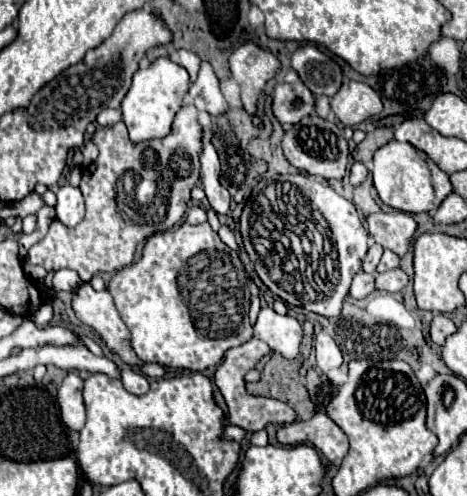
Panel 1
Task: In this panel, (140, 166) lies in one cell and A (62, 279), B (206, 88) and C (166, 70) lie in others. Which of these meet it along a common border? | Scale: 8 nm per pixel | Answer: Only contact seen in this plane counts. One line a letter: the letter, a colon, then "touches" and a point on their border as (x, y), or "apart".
A: touches (71, 270)
B: touches (194, 105)
C: touches (150, 139)

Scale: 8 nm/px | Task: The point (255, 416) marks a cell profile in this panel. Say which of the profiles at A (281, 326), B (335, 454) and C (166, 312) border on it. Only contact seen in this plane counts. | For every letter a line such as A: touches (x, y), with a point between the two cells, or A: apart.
A: touches (263, 342)
B: touches (288, 422)
C: touches (232, 348)

